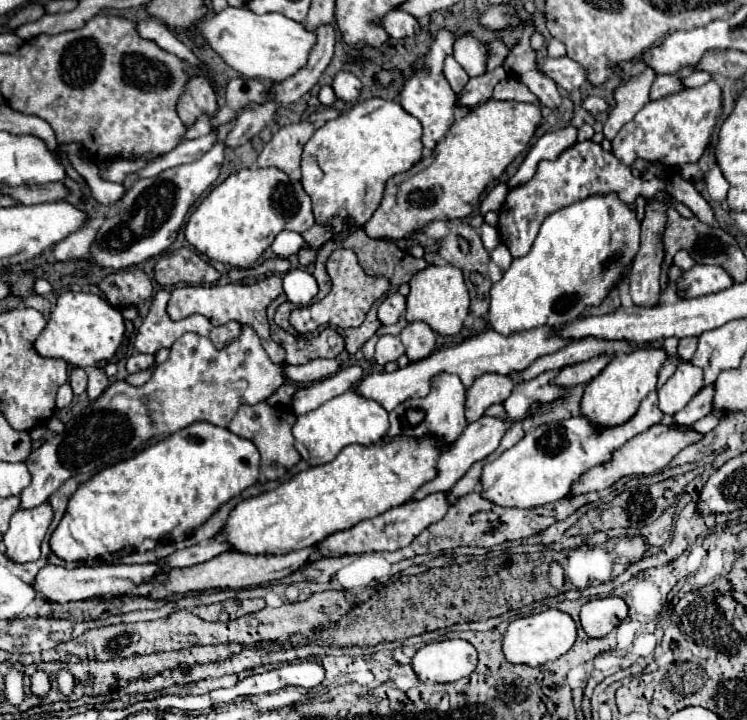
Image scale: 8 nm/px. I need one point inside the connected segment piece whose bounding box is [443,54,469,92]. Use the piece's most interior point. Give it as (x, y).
(456, 76)

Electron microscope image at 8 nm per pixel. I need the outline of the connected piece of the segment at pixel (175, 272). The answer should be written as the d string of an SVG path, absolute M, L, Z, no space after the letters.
M179 248L171 254L163 254L155 264L155 276L161 286L215 284L221 278L219 270L191 248Z

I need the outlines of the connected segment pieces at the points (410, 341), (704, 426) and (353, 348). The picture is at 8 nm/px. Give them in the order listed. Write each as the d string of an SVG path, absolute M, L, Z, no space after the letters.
M411 322L401 332L401 342L405 344L405 354L411 362L427 358L435 350L437 332L431 330L425 322Z
M711 412L706 417L697 421L695 424L689 426L683 426L681 430L693 429L705 435L711 430L713 430L719 424L720 420L725 417L727 417L727 415L723 414L723 412Z
M371 312L371 314L367 314L365 322L363 322L359 328L339 328L337 331L344 339L347 352L355 354L355 352L357 352L357 350L359 350L359 348L361 348L377 330L379 330L379 326L381 326L381 322L377 320L377 314Z

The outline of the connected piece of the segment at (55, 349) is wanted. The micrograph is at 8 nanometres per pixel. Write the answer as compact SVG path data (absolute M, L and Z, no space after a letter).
M63 292L51 312L45 330L35 340L35 350L47 358L61 358L71 366L87 368L101 360L111 360L123 342L125 320L121 310L97 294Z

